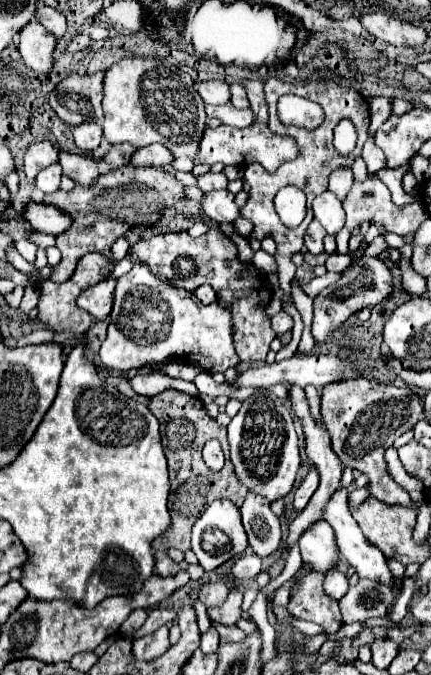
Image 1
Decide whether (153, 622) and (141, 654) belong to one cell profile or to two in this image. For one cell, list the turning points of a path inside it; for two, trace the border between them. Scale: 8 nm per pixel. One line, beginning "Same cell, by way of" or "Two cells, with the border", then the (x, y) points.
Two cells, with the border (133, 639), (138, 639), (140, 636), (144, 637), (149, 633), (155, 632), (157, 629), (159, 629), (159, 627), (166, 626)

